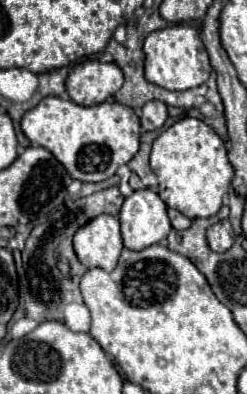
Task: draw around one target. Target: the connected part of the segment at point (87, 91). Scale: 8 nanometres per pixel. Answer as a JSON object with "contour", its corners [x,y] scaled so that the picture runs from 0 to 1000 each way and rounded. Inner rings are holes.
{"contour":[[[352,150],[296,170],[263,216],[312,266],[401,266],[490,226],[498,180],[466,160]]]}

